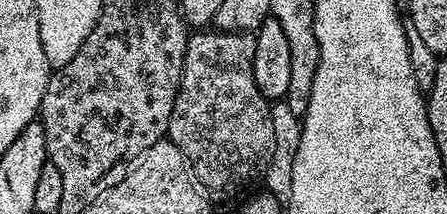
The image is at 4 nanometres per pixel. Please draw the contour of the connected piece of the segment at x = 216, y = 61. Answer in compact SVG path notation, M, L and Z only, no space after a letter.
M203 28L192 33L187 40L183 75L167 125L166 137L174 146L181 148L194 168L200 186L215 196L239 190L250 182L259 182L273 158L275 138L272 103L257 88L257 80L253 76L254 59L255 36L251 32L234 34L228 30Z

